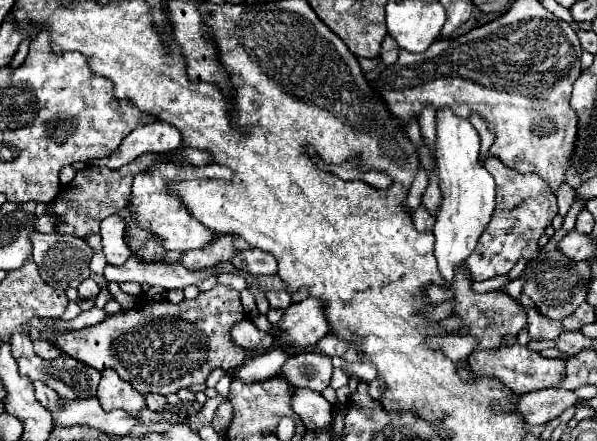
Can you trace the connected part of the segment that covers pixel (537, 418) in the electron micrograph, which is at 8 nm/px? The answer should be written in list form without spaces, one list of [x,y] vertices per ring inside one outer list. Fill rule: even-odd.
[[[543,389],[523,395],[515,401],[515,411],[529,423],[529,425],[547,425],[551,419],[559,417],[565,409],[575,405],[579,399],[571,391],[563,389]]]

